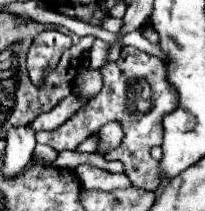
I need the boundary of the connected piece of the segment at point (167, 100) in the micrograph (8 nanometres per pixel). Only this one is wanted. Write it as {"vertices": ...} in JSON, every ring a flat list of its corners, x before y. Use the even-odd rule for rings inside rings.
{"vertices":[[123,47,119,61,103,67,103,89,101,93,89,101,83,109,79,109,69,121,53,131,39,131,37,143,49,145,55,151,75,151,81,141,101,129,101,125,109,121,117,121,123,125,125,141,115,151,105,155,107,161,119,159,125,165,125,175,131,179,135,187,155,191,159,185,159,167,157,161,151,157,151,147,161,145,163,125,161,117,177,109,177,91,169,89,169,81,165,81,165,63,153,55,139,51,137,47]]}

